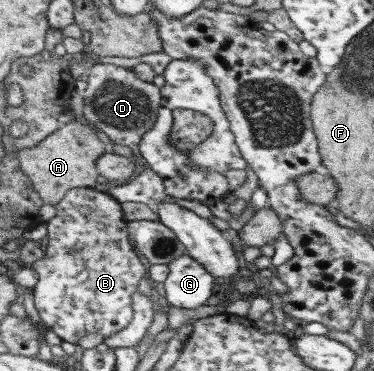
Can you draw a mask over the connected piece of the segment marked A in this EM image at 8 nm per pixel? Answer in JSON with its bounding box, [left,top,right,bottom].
[17,119,106,205]

